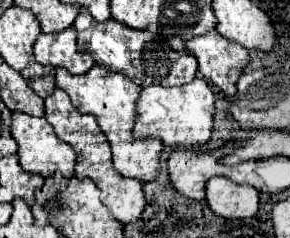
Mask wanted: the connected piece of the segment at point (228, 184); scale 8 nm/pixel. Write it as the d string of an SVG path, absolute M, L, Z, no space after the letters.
M212 177L206 183L206 201L216 215L226 219L246 219L258 213L258 191L228 177Z

